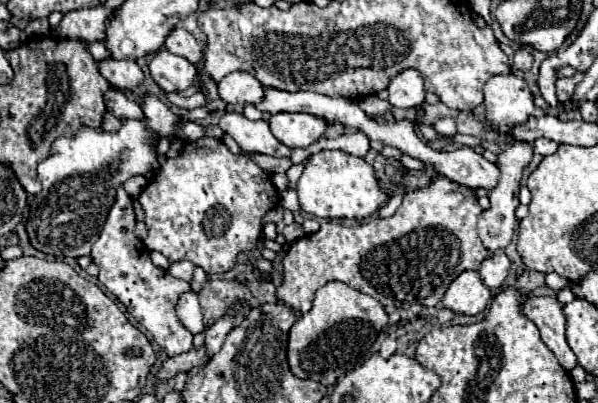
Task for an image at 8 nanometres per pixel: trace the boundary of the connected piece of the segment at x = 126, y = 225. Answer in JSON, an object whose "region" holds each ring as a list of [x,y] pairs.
{"region":[[[120,187],[116,203],[112,205],[98,241],[92,245],[92,263],[98,265],[98,281],[128,309],[128,313],[148,331],[154,341],[170,355],[180,355],[192,347],[192,333],[176,315],[176,303],[182,293],[190,291],[190,283],[172,277],[168,271],[156,267],[144,243],[134,235],[134,207],[132,197]]]}

